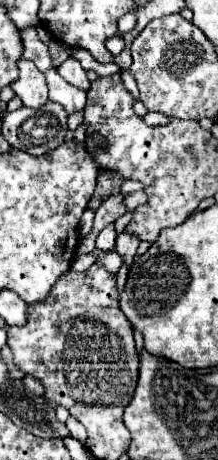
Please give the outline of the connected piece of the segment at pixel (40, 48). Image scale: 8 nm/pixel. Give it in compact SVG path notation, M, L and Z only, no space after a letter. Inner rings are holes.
M36 27L20 29L20 31L22 31L22 43L24 43L22 59L34 61L34 65L36 65L42 73L46 73L48 69L52 69L52 59L50 59L50 55L48 55L48 47L38 39Z

